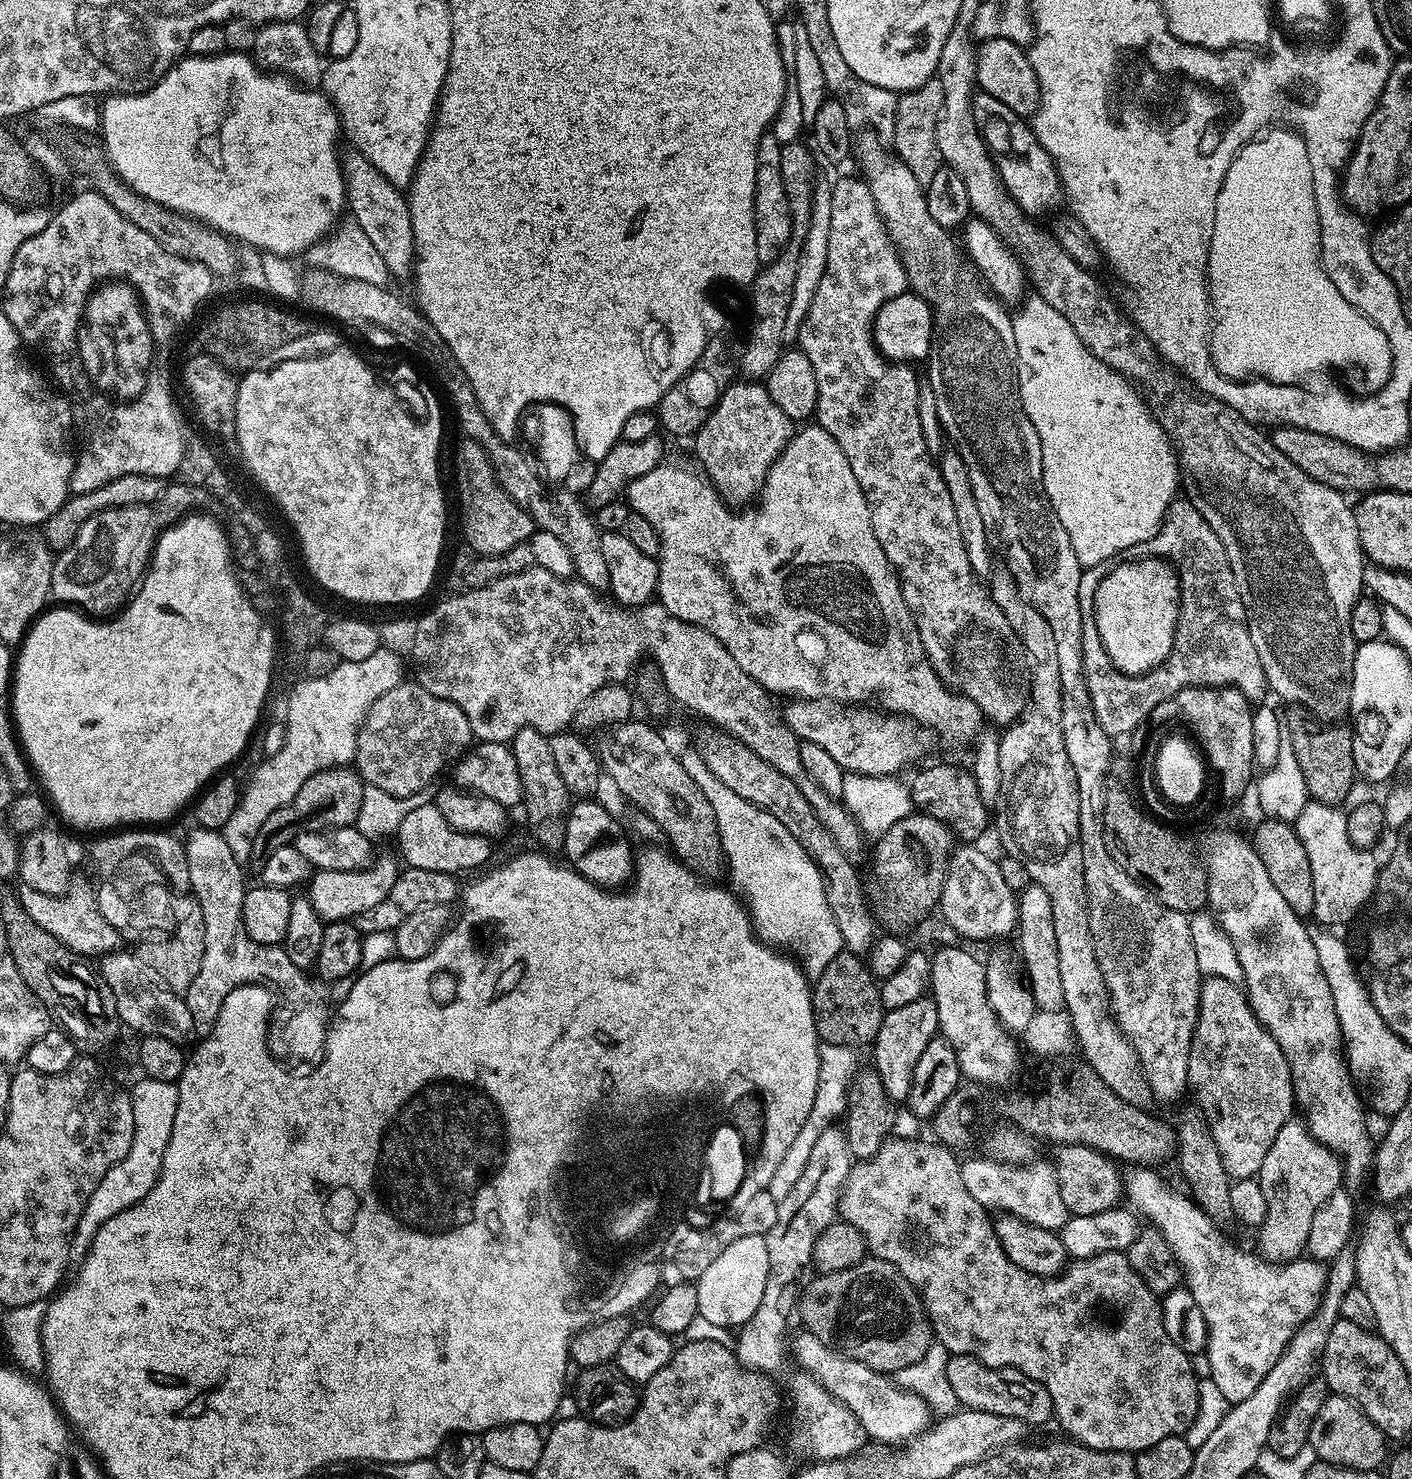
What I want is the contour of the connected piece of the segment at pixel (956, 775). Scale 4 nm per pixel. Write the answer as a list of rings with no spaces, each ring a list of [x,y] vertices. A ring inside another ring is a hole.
[[[932,764],[929,768],[921,767],[916,777],[910,781],[912,802],[917,813],[924,813],[930,818],[936,818],[940,822],[949,826],[953,833],[961,841],[976,842],[976,839],[990,827],[990,809],[982,802],[982,797],[978,794],[978,785],[971,771],[967,767],[959,768],[956,764]]]

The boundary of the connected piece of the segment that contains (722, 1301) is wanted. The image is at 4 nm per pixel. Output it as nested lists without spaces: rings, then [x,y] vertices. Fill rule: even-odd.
[[[763,1236],[738,1238],[738,1242],[730,1242],[730,1246],[726,1246],[726,1250],[722,1250],[722,1254],[718,1254],[718,1258],[714,1258],[714,1262],[710,1262],[699,1280],[695,1281],[699,1319],[716,1328],[739,1329],[754,1317],[758,1309],[766,1287],[766,1274],[770,1274],[770,1254],[766,1254]]]

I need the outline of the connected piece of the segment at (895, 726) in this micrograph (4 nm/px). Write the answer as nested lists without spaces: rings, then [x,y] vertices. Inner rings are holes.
[[[792,698],[787,703],[783,723],[801,741],[817,743],[826,750],[845,773],[895,777],[903,768],[927,761],[938,739],[929,725],[891,710],[868,708],[872,706],[864,702]]]

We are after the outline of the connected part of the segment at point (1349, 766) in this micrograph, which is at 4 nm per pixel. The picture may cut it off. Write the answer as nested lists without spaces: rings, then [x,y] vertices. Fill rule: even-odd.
[[[1284,712],[1282,719],[1286,726],[1292,724],[1289,738],[1301,766],[1309,797],[1317,804],[1343,805],[1343,800],[1352,792],[1352,783],[1358,780],[1354,754],[1348,756],[1348,740],[1353,732],[1344,732],[1344,728],[1324,728],[1324,724],[1320,724],[1320,720],[1312,720],[1308,712],[1292,712],[1292,716]]]

